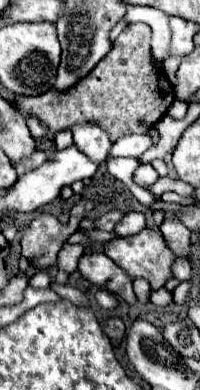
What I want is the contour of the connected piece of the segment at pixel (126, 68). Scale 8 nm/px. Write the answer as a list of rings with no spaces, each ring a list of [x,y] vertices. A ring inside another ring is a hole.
[[[127,25],[113,43],[113,49],[101,59],[93,73],[81,81],[81,85],[77,85],[77,89],[69,89],[69,93],[47,91],[37,97],[17,97],[17,109],[25,115],[39,117],[49,125],[51,131],[63,131],[75,123],[95,119],[99,125],[109,129],[113,141],[123,135],[149,129],[167,113],[175,99],[173,87],[151,61],[149,39],[149,25]]]

